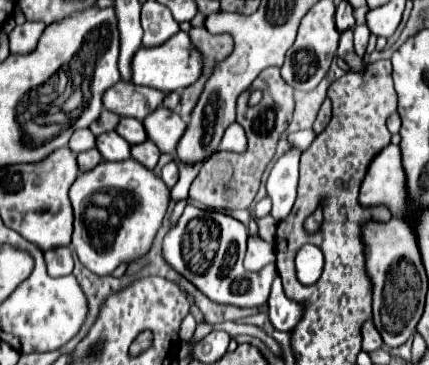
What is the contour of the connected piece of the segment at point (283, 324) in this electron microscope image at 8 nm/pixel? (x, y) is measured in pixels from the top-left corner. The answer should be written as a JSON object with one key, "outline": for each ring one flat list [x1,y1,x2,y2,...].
{"outline":[[280,276,275,277,271,295,269,295,269,321,277,331,289,331,297,325,297,317,301,317,301,305,293,305,283,293]]}

